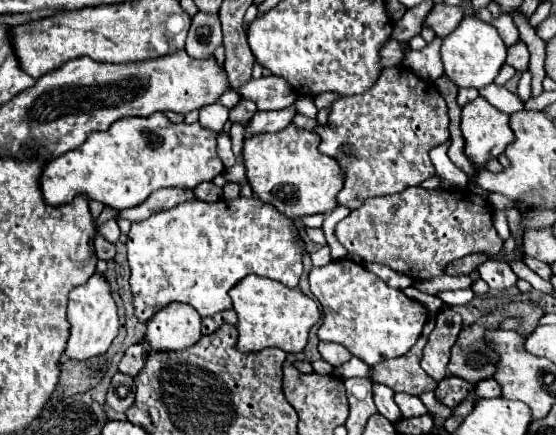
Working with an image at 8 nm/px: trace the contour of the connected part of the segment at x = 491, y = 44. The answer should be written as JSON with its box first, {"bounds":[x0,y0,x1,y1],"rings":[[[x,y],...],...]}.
{"bounds":[440,16,506,90],"rings":[[[466,16],[460,26],[444,38],[440,54],[444,62],[444,72],[452,82],[456,82],[460,88],[472,86],[480,90],[494,82],[500,66],[506,62],[506,44],[492,24],[480,20],[478,16]]]}

